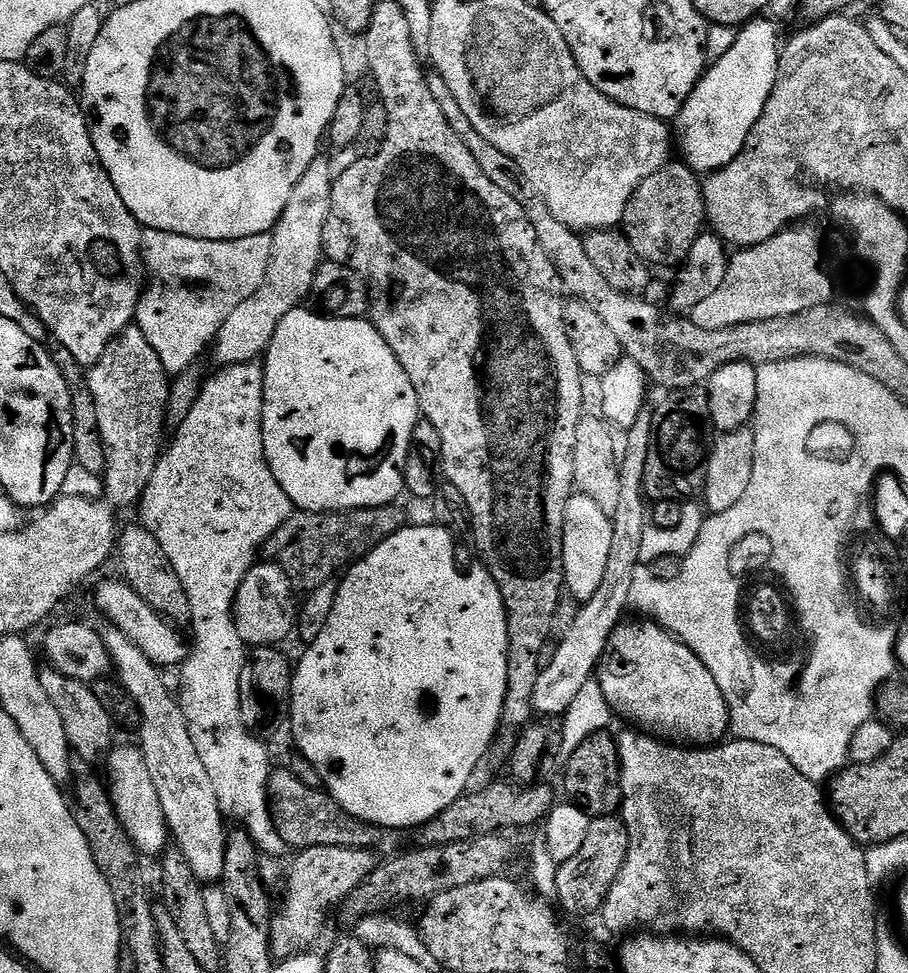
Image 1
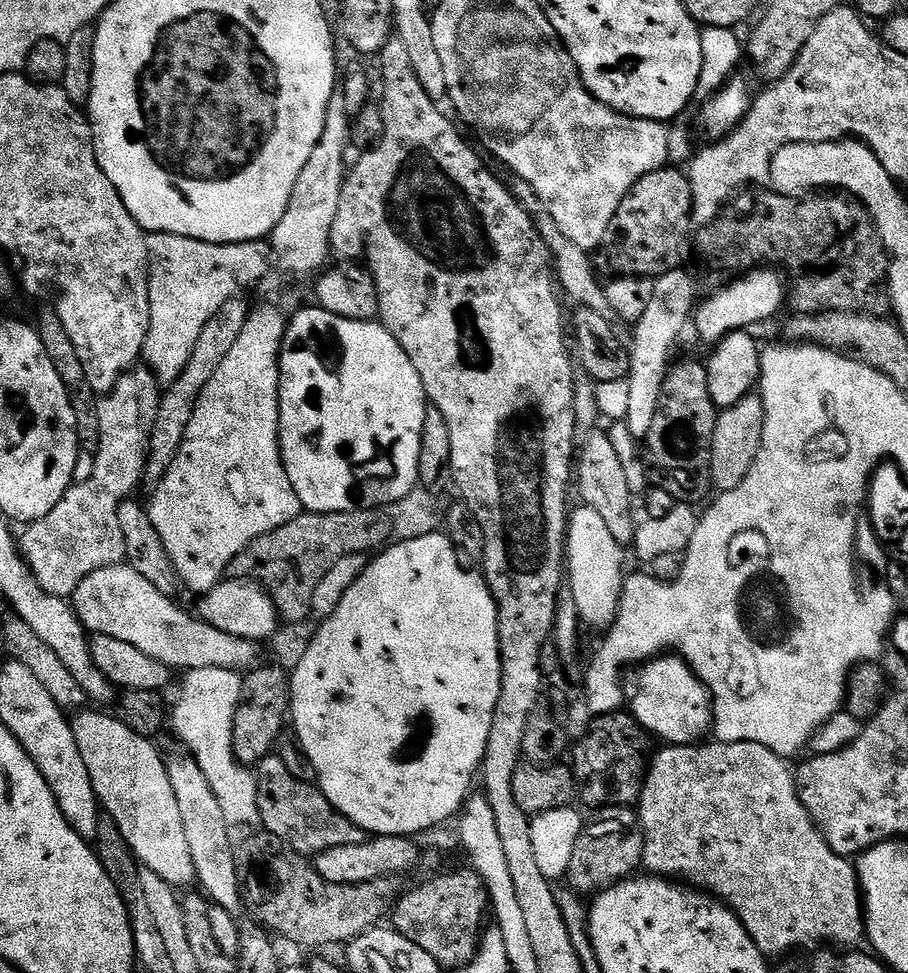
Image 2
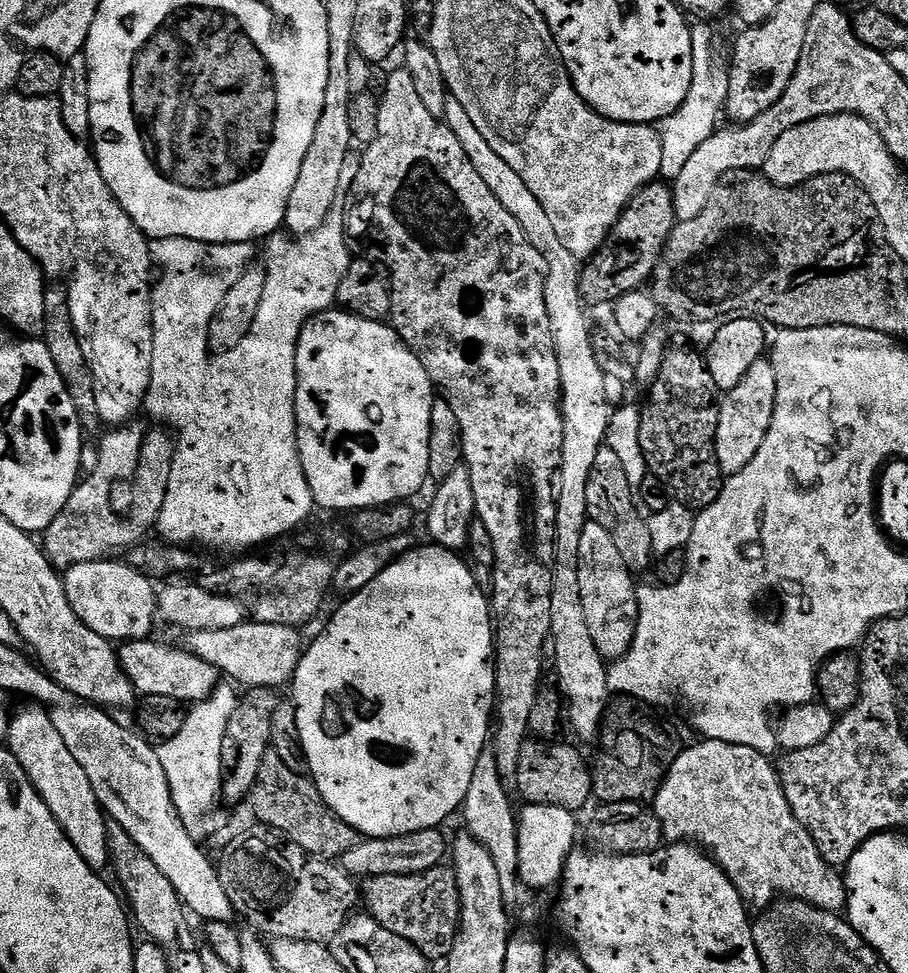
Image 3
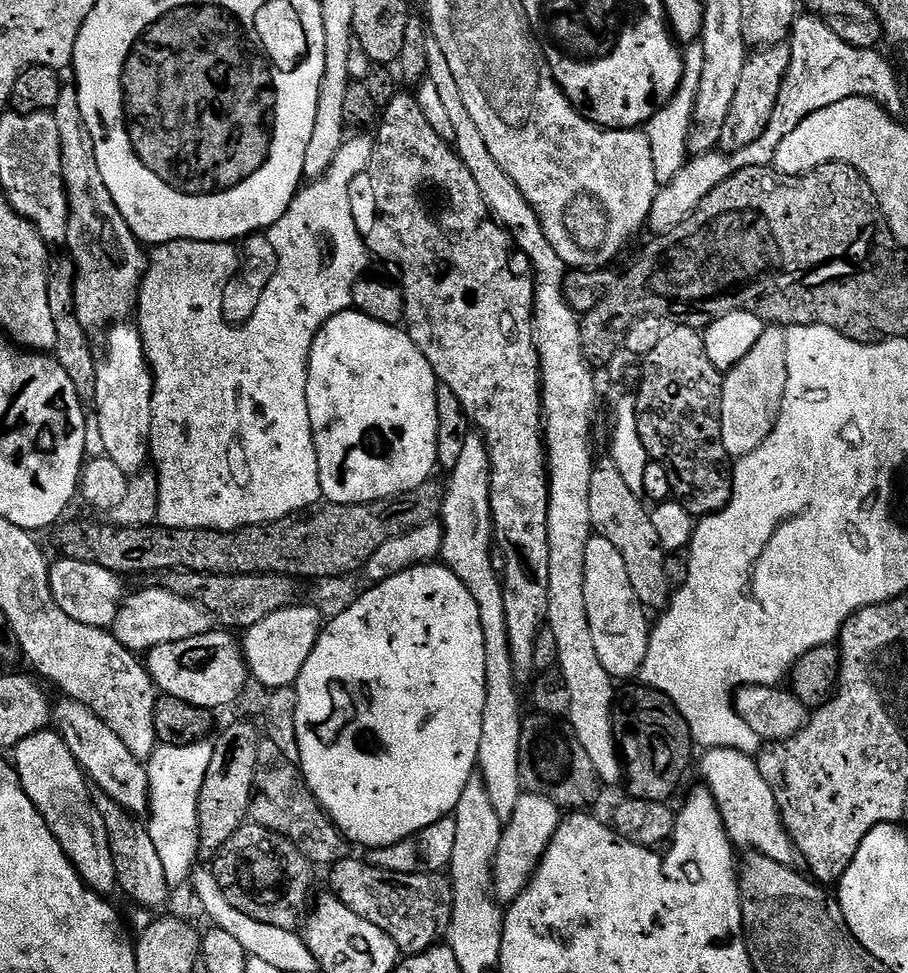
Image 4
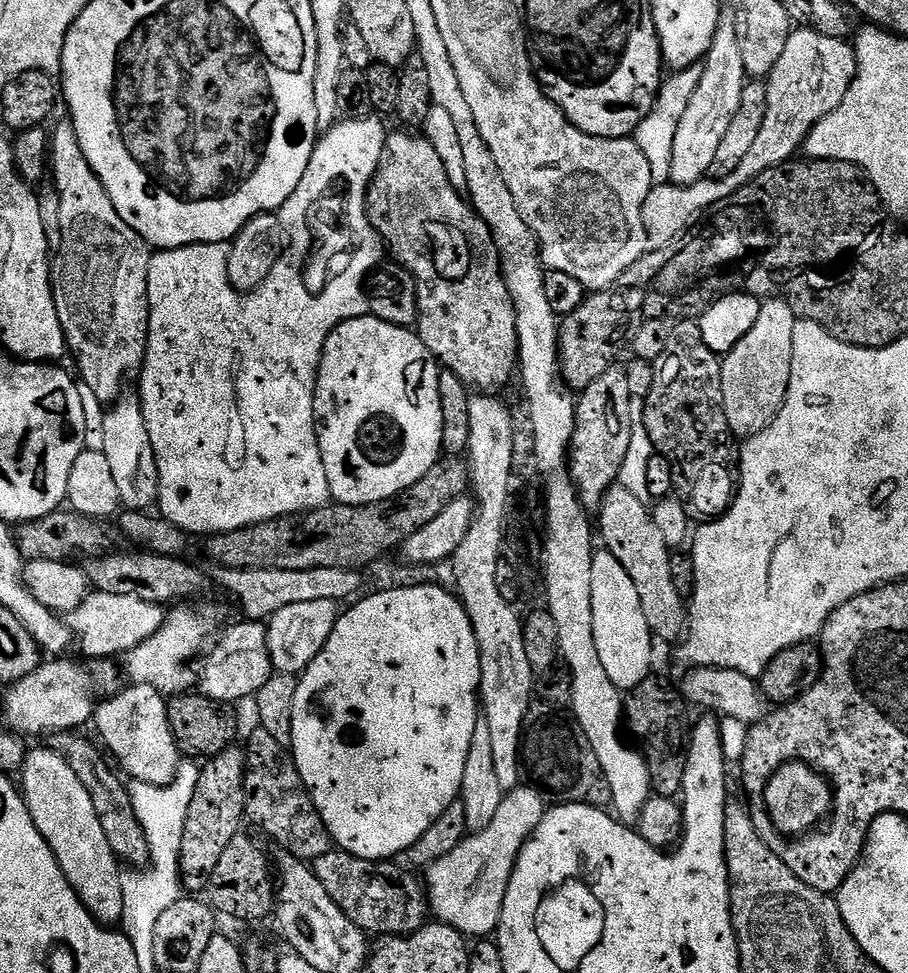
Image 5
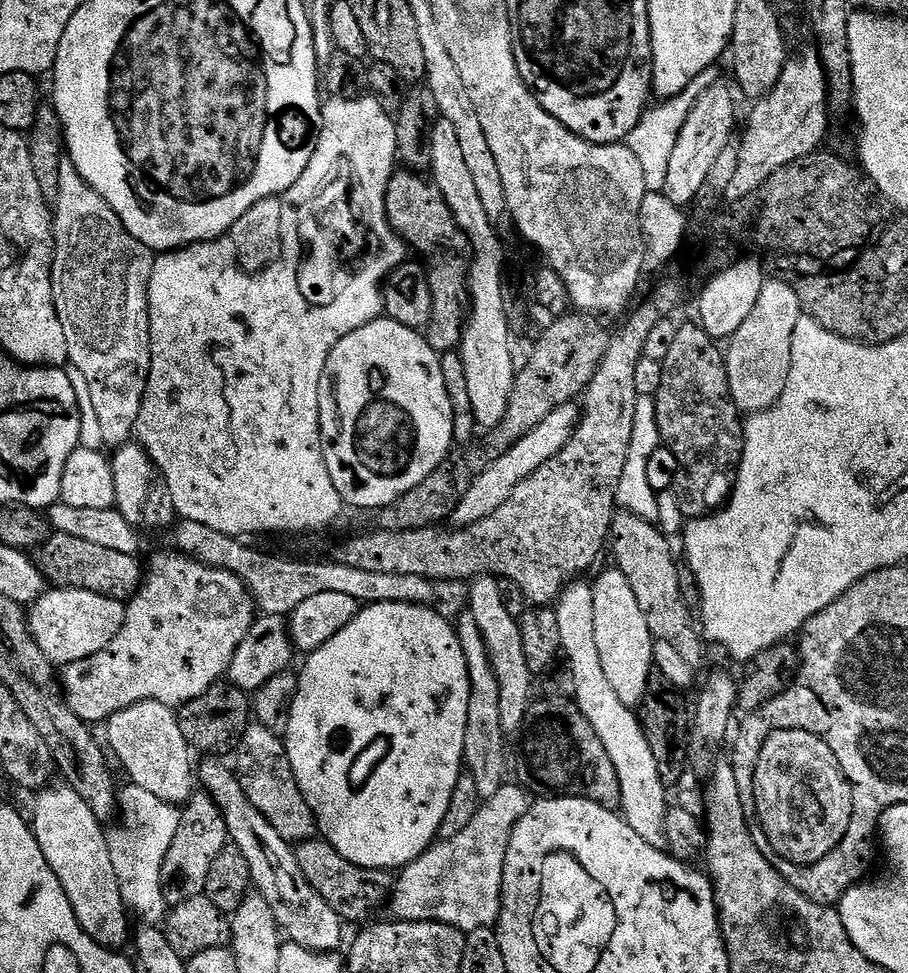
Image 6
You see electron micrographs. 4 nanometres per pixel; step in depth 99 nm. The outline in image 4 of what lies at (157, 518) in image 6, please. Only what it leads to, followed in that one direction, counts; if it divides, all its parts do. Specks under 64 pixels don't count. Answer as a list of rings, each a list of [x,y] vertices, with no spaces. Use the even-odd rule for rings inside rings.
[[[117,322],[107,329],[108,341],[104,344],[104,356],[99,357],[96,369],[98,370],[98,390],[96,391],[96,398],[94,407],[96,407],[96,420],[94,416],[94,428],[100,431],[100,444],[103,455],[110,458],[110,462],[114,462],[122,470],[122,474],[126,474],[129,478],[138,475],[138,473],[145,467],[144,463],[149,463],[150,460],[150,441],[152,439],[152,367],[148,365],[148,356],[144,352],[144,338],[135,323],[132,322]]]

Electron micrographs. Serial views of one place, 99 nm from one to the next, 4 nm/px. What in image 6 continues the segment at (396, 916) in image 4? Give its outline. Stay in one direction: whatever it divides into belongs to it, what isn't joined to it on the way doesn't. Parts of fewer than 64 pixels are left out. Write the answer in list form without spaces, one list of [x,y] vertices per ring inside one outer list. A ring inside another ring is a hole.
[[[313,838],[304,840],[301,844],[295,845],[298,867],[302,869],[302,874],[306,874],[306,882],[326,898],[328,905],[340,915],[341,921],[369,919],[368,911],[391,893],[394,883],[394,876],[391,871],[383,868],[359,868],[354,866],[334,846],[330,846],[323,838]]]

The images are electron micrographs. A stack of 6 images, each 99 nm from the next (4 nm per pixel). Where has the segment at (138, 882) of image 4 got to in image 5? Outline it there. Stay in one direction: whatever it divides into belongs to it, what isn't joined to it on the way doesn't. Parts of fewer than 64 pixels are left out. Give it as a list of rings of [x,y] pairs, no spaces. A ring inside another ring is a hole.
[[[76,730],[54,732],[47,737],[46,744],[58,754],[62,754],[70,770],[74,770],[78,778],[82,778],[82,786],[86,786],[86,791],[90,793],[90,799],[94,802],[94,810],[98,810],[98,822],[102,822],[102,830],[106,830],[106,842],[110,842],[110,850],[114,850],[114,854],[125,865],[147,865],[150,857],[146,830],[142,830],[142,822],[138,822],[138,814],[134,814],[131,791],[126,784],[124,788],[123,782],[112,773],[113,765],[111,763],[108,765],[104,761],[105,753],[99,747],[96,749],[86,737],[80,735],[84,734]]]

